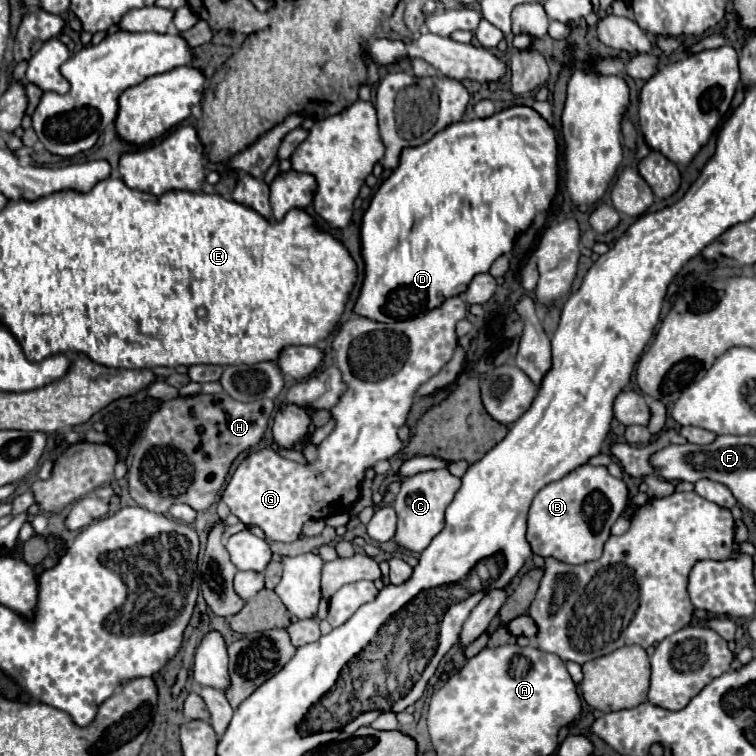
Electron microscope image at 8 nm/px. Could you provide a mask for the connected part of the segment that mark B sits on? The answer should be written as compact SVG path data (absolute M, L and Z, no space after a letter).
M582 465L562 477L560 481L548 483L544 489L540 489L530 505L528 511L528 541L532 545L534 555L540 557L554 557L558 561L578 565L578 563L588 563L594 561L602 555L602 547L606 539L610 537L610 529L614 521L622 515L630 499L628 487L622 479L616 479L608 473L606 467L594 467L594 465Z

